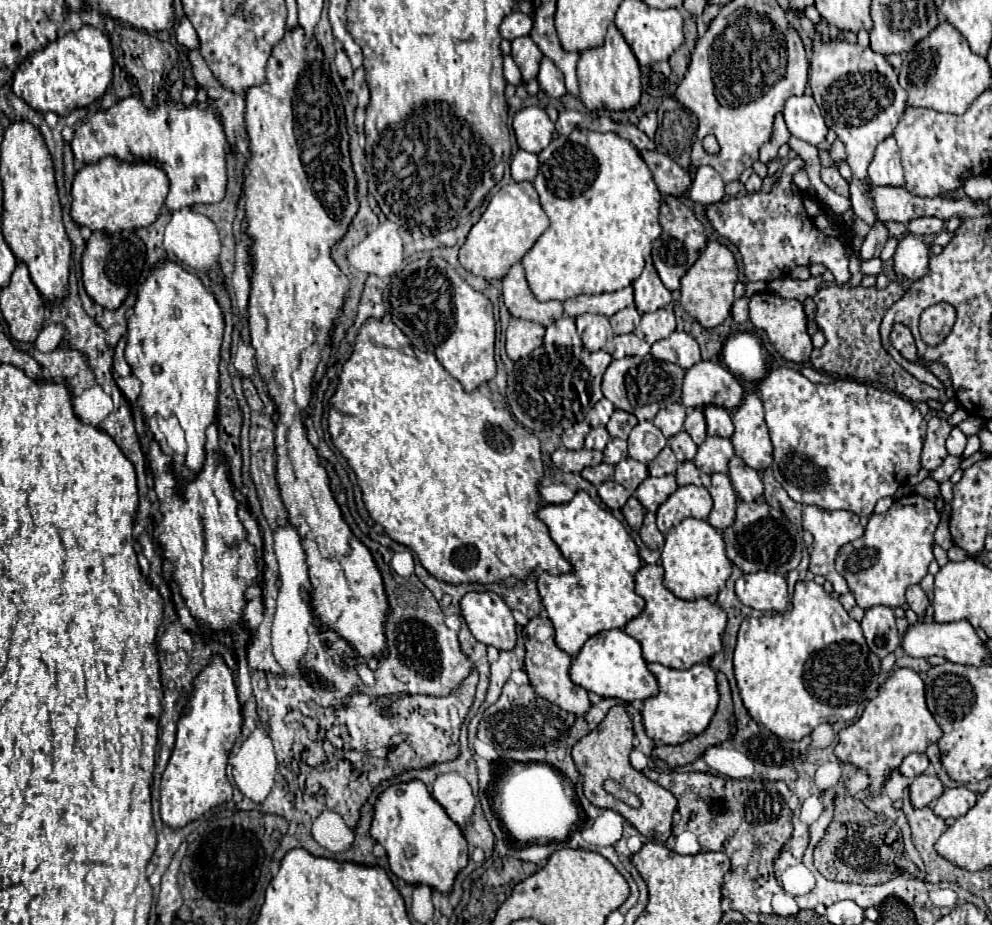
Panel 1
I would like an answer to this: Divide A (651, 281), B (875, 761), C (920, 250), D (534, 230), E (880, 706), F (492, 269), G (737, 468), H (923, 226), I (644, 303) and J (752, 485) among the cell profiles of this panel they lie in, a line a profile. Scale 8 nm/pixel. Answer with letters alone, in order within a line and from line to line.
A I
B E
C
D F
G J
H

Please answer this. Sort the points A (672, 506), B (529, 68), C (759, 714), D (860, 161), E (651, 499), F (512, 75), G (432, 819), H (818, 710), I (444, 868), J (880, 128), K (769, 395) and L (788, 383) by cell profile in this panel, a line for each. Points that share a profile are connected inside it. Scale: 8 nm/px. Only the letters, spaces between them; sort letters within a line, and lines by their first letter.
A
B
C H
D J
E
F
G I
K L

